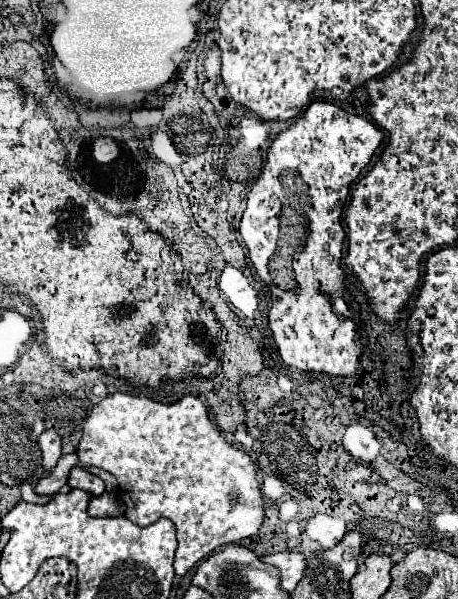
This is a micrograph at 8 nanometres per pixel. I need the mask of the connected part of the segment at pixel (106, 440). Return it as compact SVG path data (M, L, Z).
M116 392L102 398L86 418L82 432L84 436L76 450L80 464L84 468L104 468L116 476L128 520L152 524L164 516L174 522L178 534L174 570L178 576L184 576L202 556L212 554L218 546L236 544L242 538L258 534L264 520L264 502L256 482L256 464L246 452L232 448L222 438L200 398L184 396L174 404L160 404L144 396Z

